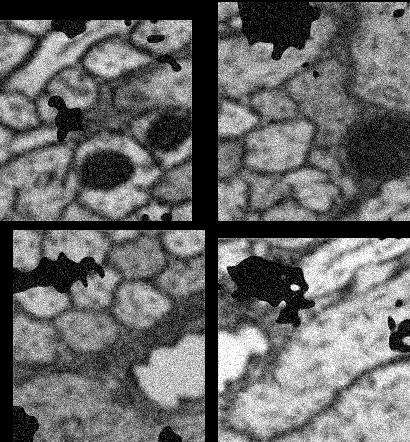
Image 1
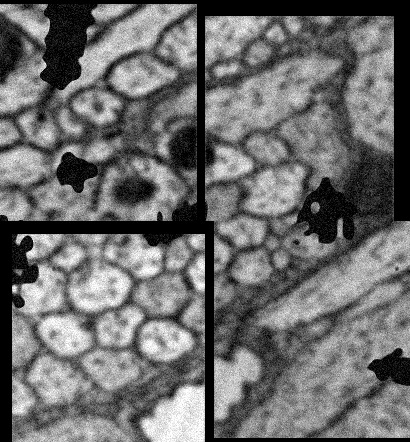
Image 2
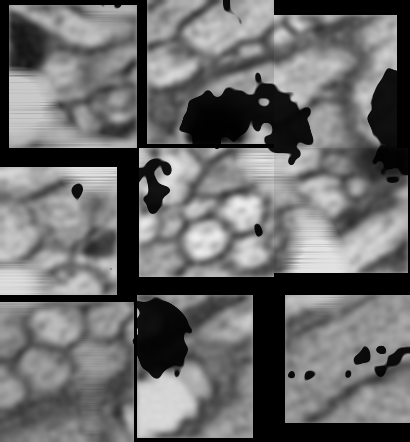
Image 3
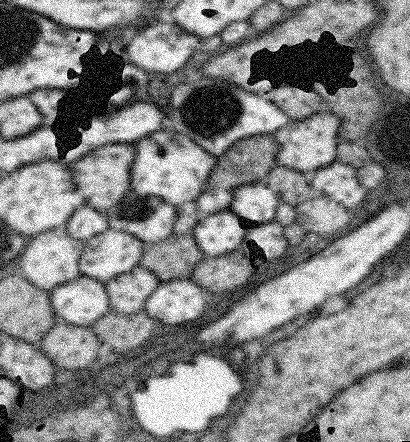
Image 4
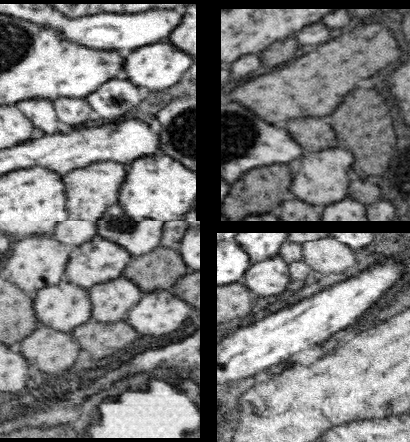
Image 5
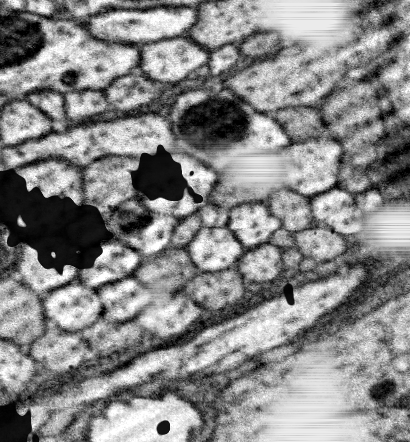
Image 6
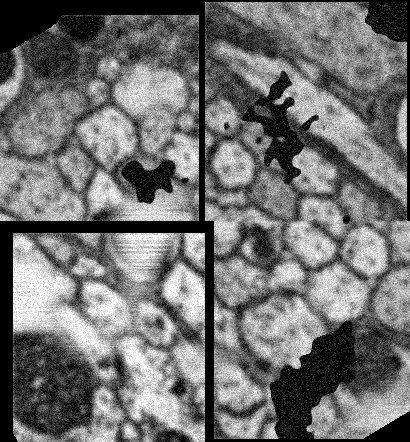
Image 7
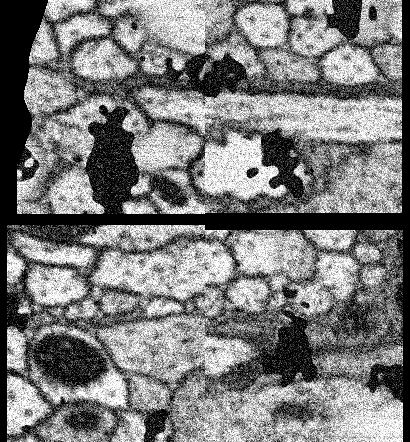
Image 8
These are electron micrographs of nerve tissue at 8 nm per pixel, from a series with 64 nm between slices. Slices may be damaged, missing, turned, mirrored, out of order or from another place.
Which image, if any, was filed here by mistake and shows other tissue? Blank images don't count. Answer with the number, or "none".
none

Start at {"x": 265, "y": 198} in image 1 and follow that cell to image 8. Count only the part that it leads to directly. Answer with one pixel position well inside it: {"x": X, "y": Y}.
{"x": 299, "y": 257}

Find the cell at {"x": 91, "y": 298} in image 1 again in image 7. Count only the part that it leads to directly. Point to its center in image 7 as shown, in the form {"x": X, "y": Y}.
{"x": 321, "y": 213}

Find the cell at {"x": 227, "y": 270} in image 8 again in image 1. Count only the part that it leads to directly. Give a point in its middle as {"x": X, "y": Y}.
{"x": 189, "y": 235}

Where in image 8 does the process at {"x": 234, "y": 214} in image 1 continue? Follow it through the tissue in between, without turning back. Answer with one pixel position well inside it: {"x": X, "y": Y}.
{"x": 258, "y": 254}

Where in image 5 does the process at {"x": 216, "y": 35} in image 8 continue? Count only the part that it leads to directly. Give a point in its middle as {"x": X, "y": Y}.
{"x": 3, "y": 311}

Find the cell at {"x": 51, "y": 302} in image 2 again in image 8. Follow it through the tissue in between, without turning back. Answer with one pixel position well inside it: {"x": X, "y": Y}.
{"x": 77, "y": 196}

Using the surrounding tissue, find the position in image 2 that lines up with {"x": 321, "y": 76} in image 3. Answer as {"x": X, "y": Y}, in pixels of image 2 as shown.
{"x": 319, "y": 77}

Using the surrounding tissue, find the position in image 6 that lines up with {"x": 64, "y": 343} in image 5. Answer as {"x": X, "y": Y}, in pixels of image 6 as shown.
{"x": 69, "y": 347}

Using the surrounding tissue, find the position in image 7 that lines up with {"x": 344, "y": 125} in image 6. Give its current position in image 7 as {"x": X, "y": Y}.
{"x": 60, "y": 131}

